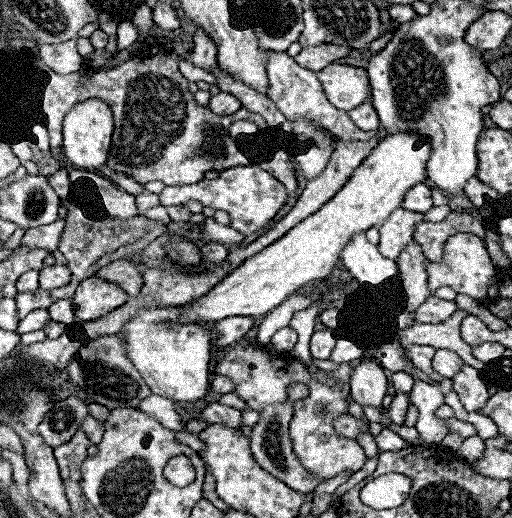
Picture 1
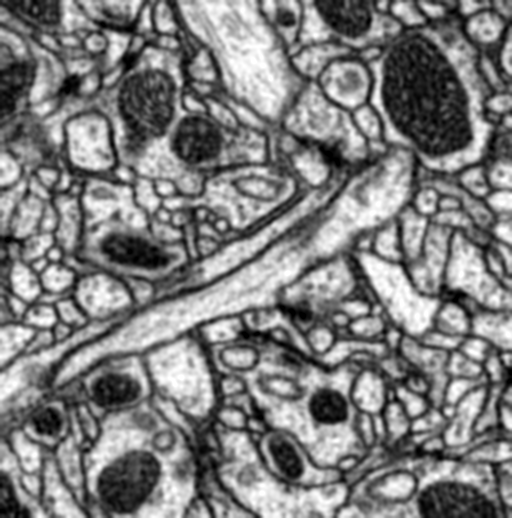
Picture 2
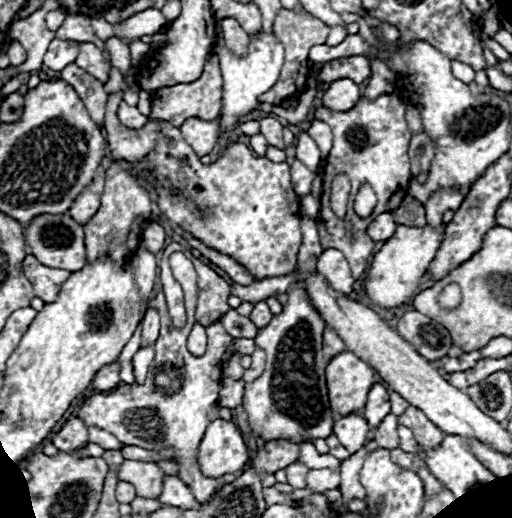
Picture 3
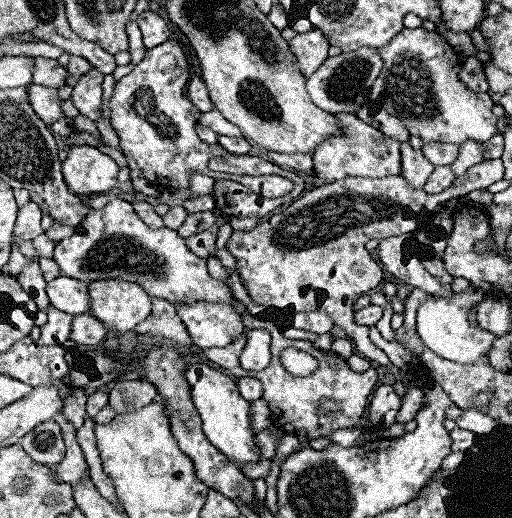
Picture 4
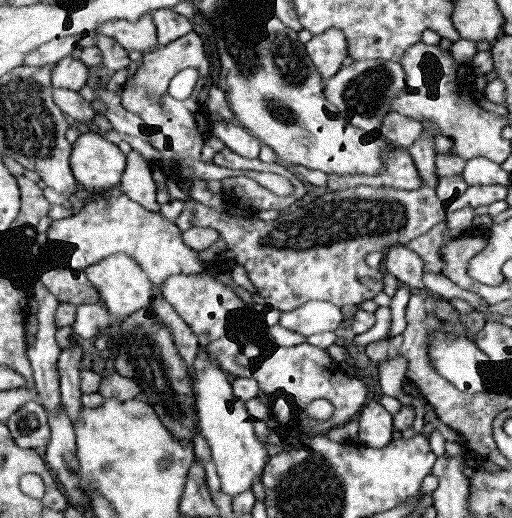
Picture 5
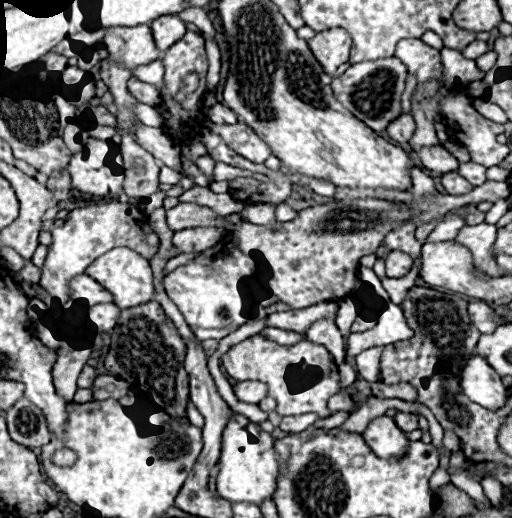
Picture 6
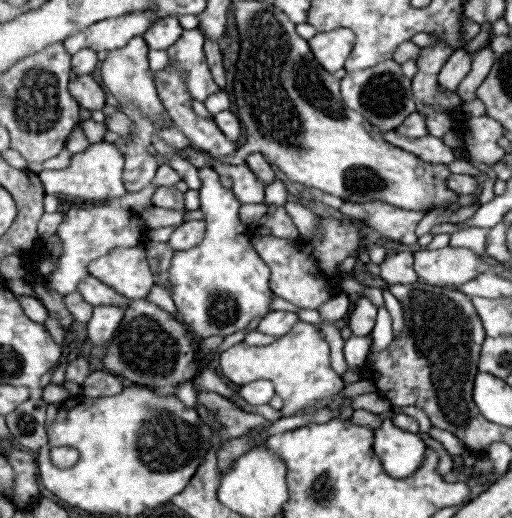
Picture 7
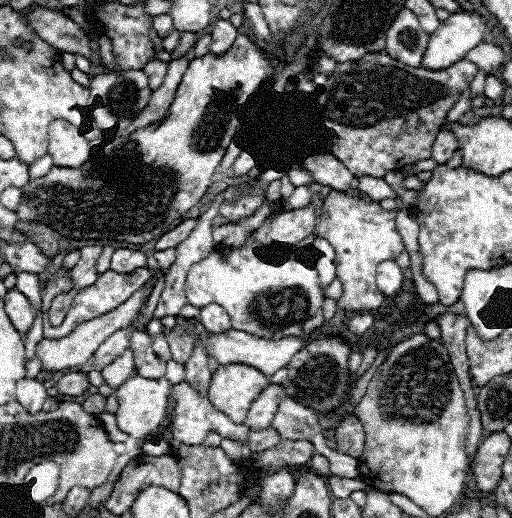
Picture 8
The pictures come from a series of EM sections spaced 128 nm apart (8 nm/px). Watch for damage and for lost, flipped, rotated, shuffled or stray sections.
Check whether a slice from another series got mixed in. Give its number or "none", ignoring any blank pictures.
none

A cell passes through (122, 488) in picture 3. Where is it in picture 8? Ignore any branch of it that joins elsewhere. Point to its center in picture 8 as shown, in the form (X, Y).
(32, 392)

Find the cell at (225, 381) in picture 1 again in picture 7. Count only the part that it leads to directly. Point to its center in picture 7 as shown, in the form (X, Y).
(257, 393)

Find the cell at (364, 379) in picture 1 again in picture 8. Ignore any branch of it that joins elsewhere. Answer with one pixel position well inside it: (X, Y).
(491, 146)

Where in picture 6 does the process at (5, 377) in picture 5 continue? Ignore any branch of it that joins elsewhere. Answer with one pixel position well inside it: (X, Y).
(4, 394)

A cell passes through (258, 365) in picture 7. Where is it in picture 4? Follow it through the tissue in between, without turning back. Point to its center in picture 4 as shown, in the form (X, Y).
(294, 403)

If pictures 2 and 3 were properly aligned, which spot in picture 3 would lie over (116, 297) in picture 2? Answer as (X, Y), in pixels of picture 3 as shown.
(346, 373)

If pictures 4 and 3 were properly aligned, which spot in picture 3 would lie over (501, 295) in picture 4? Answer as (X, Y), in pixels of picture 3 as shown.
(211, 16)

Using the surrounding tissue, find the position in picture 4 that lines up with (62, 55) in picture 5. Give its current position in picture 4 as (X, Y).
(48, 69)

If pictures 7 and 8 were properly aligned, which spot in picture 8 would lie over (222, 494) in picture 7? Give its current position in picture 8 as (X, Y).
(480, 338)

